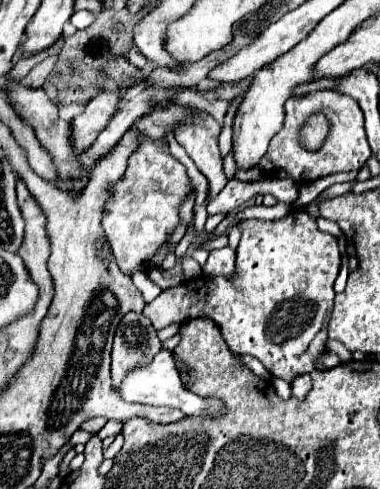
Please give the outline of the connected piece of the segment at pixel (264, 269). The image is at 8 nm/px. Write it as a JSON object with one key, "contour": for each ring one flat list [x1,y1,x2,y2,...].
{"contour":[[304,208,292,210,284,218,272,222,246,220,240,224,240,228,242,238,236,250,236,270,230,278,194,278,190,282,182,282,180,286,168,288,156,300,144,306,144,316,156,330,172,322,184,324,200,316,210,318,220,328,224,342,232,352,252,354,272,376,292,382,296,376,316,370,316,360,328,352,326,328,334,306,334,280,342,262,338,242,334,236,320,232,314,218]]}

